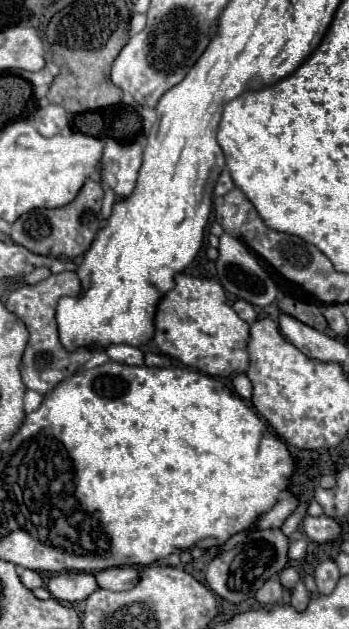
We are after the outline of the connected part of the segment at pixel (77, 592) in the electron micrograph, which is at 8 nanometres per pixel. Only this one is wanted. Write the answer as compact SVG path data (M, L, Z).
M64 572L50 578L46 588L50 590L52 598L60 602L82 602L98 588L98 584L88 572Z

